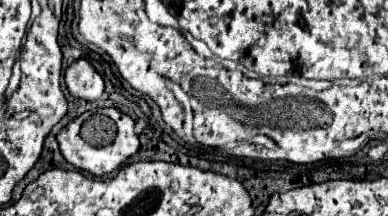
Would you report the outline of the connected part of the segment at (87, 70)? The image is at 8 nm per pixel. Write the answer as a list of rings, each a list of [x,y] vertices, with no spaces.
[[[77,59],[65,71],[65,85],[73,97],[85,101],[97,101],[105,95],[103,77],[95,71],[95,67],[85,59]]]

